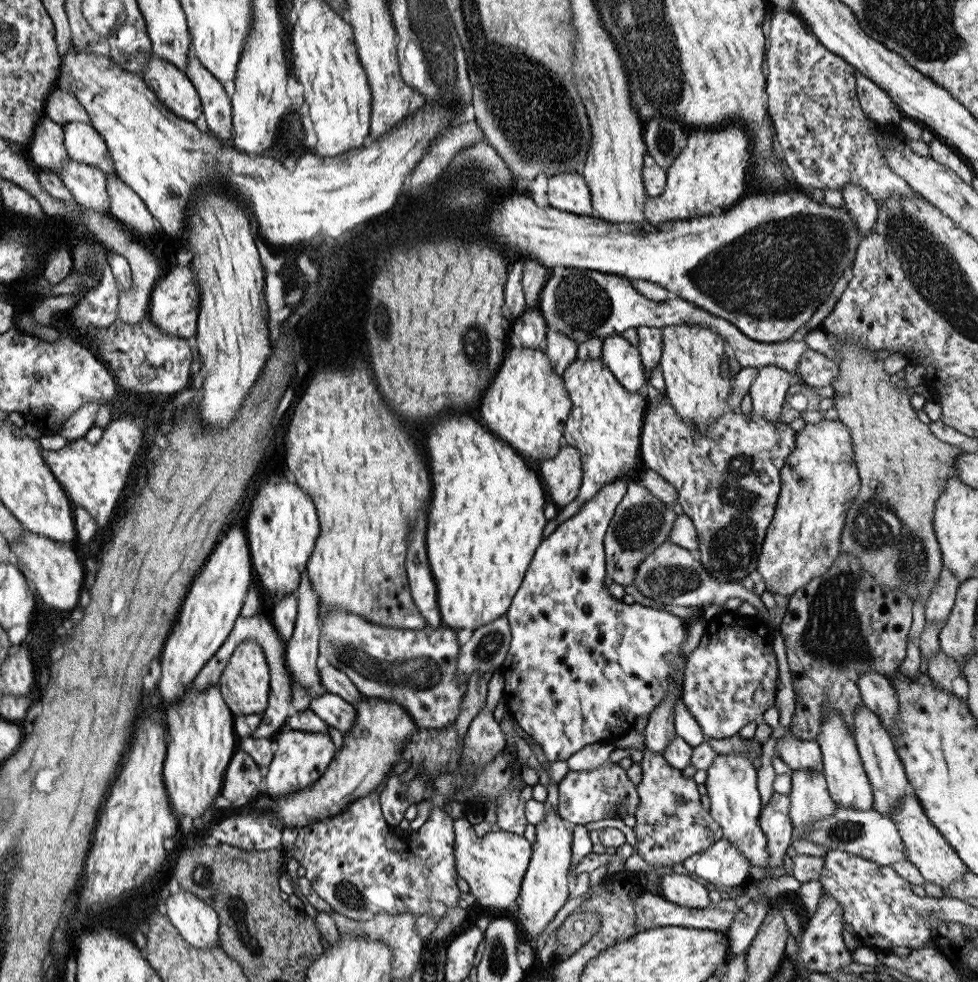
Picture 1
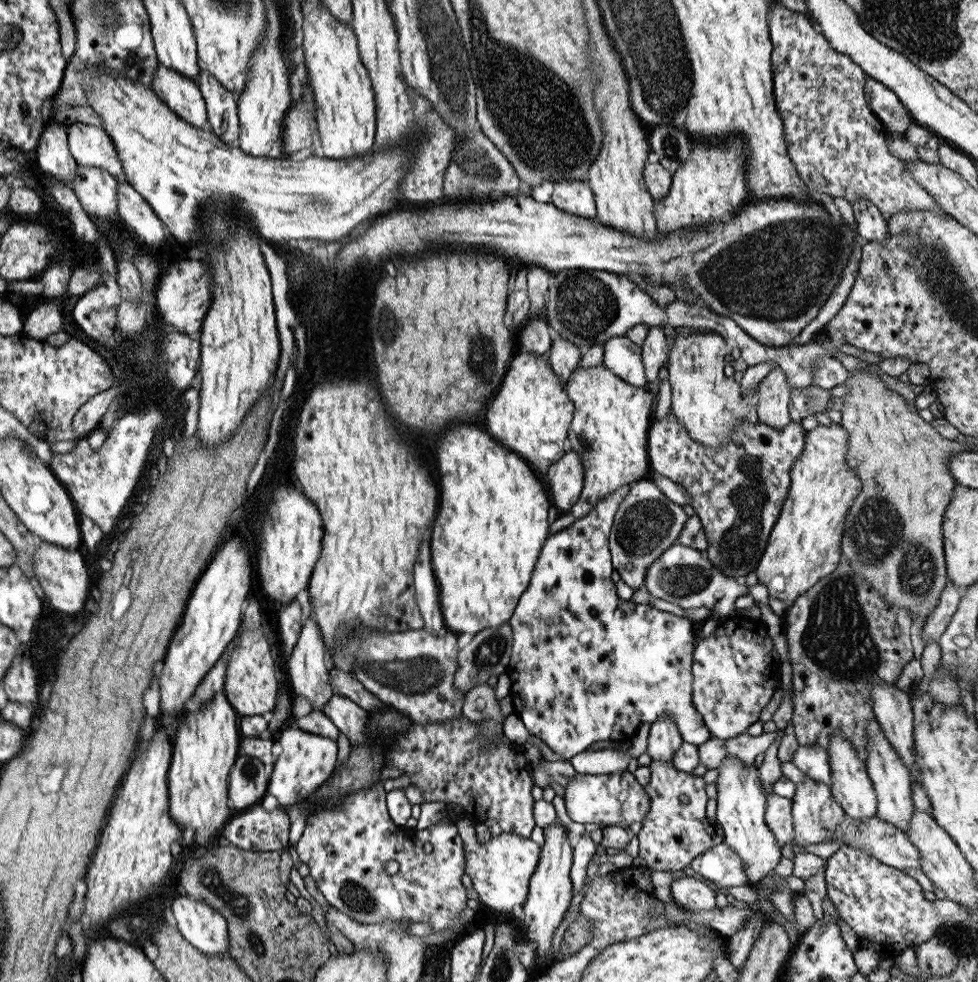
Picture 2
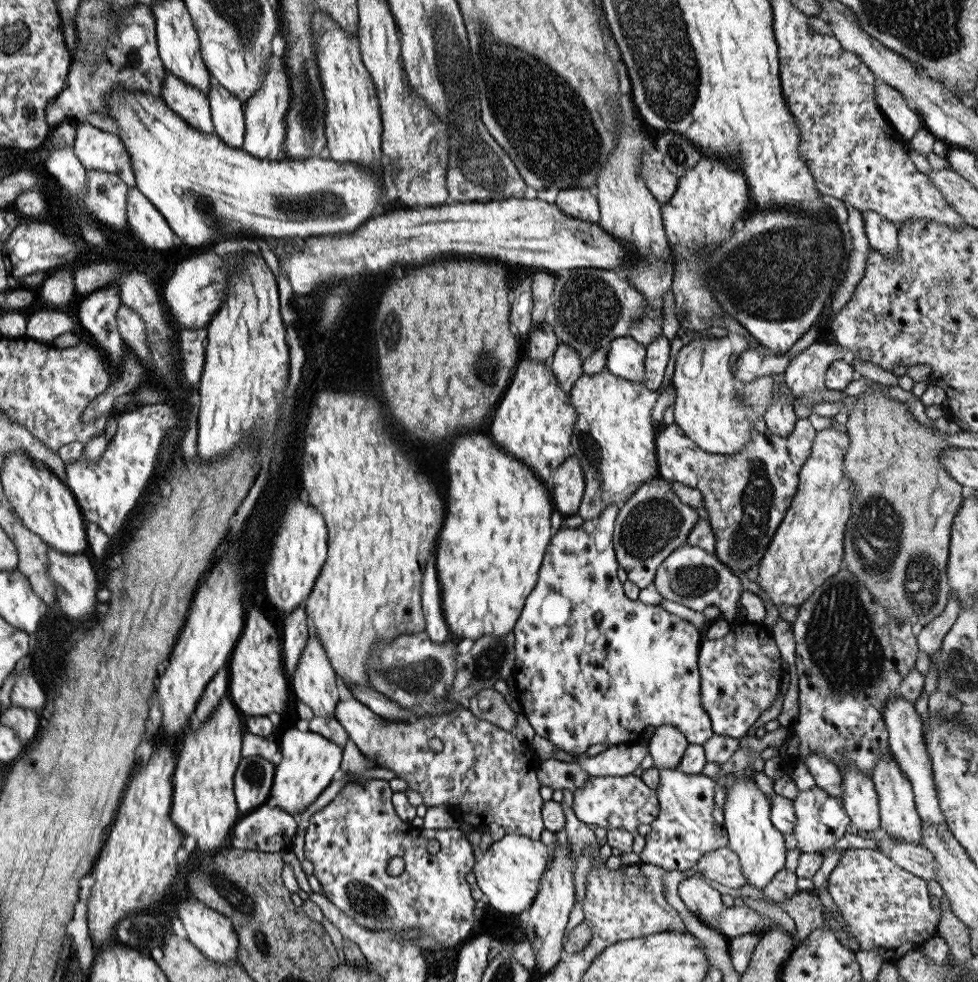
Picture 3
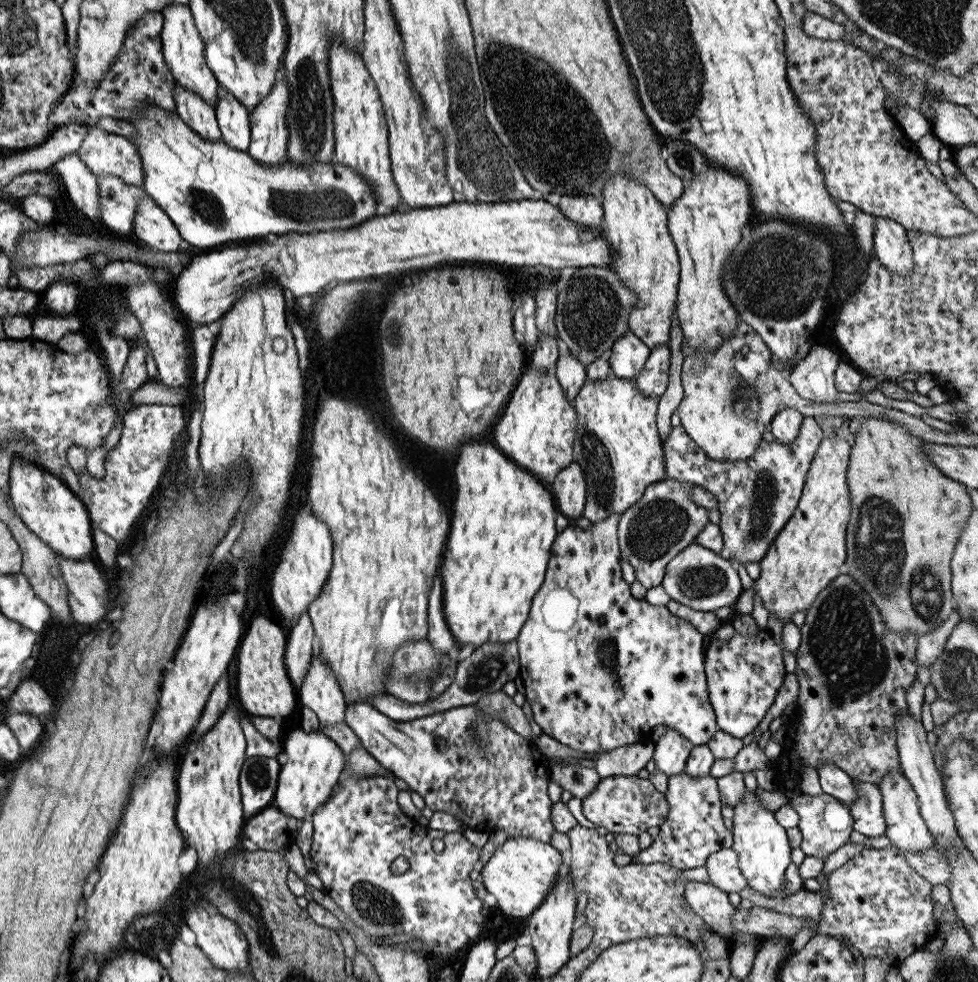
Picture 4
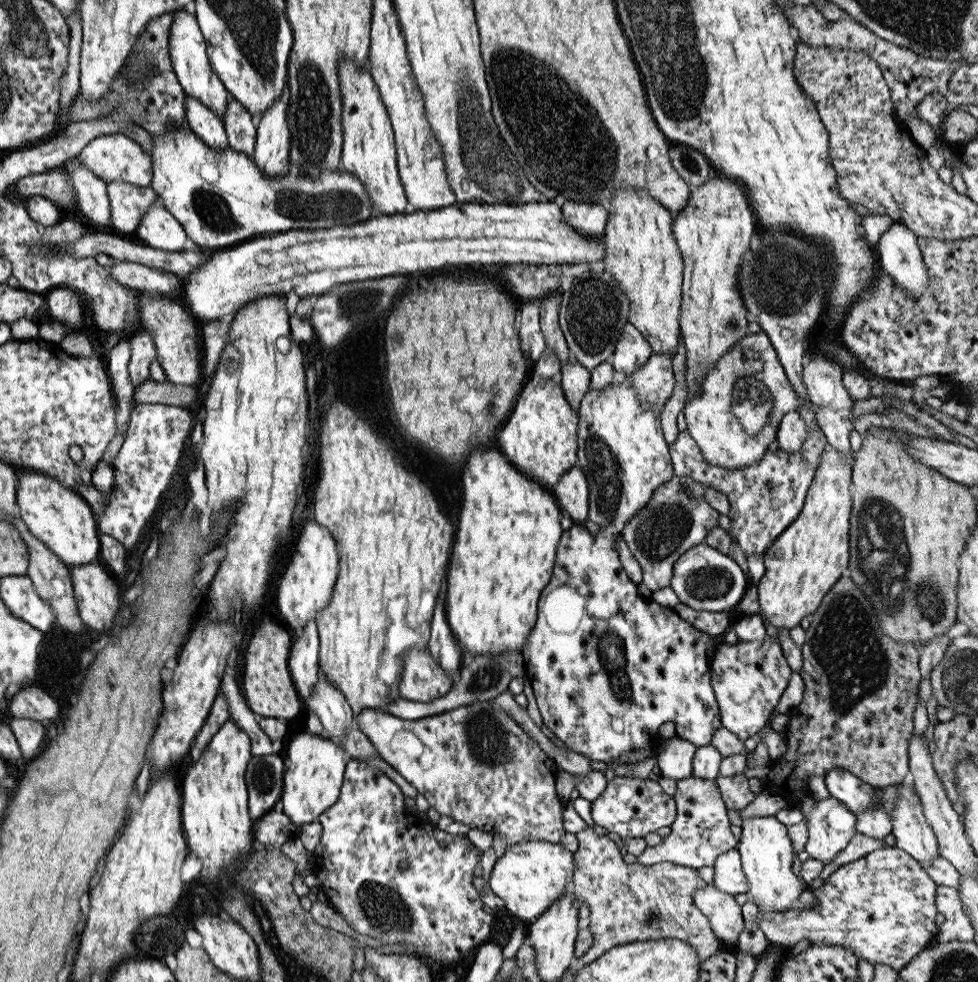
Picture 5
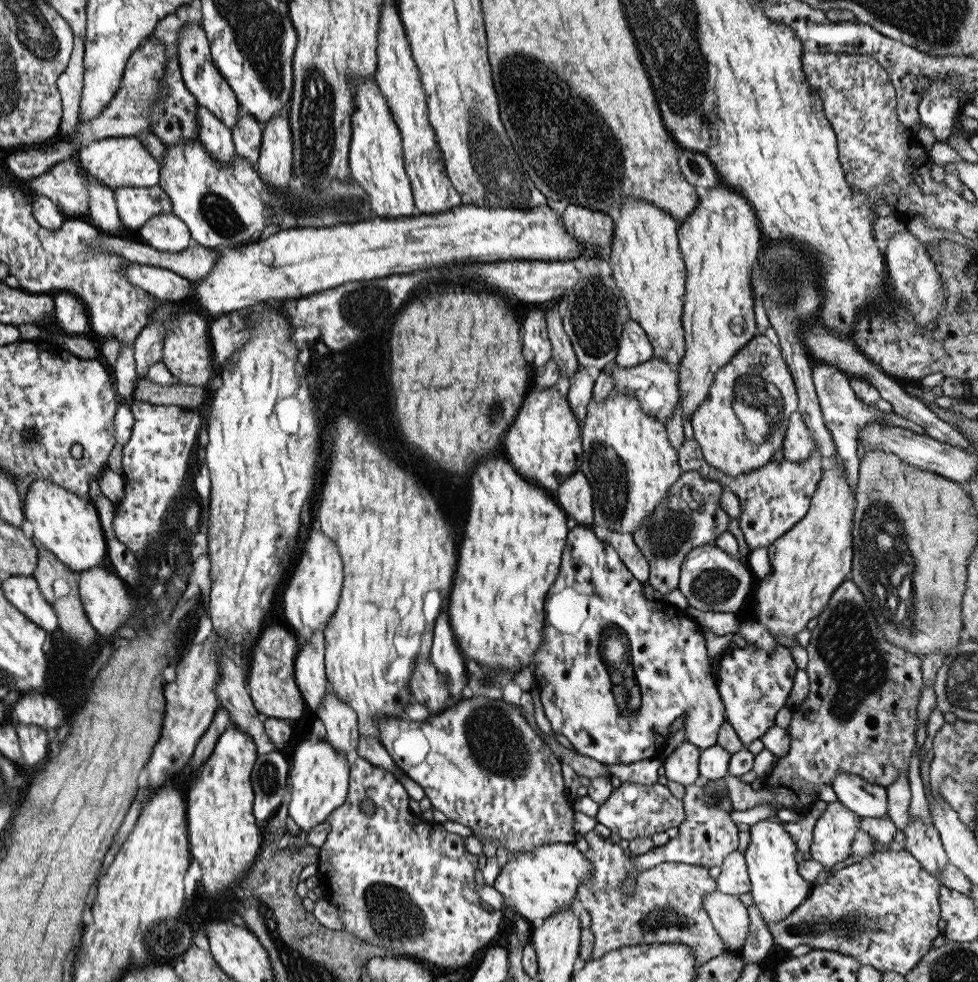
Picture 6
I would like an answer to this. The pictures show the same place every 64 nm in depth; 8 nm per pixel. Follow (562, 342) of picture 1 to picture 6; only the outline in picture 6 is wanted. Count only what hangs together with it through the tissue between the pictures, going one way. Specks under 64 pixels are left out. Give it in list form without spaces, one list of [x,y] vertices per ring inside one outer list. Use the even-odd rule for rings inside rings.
[[[586,368],[577,369],[574,377],[571,377],[568,394],[566,396],[569,406],[574,412],[579,425],[582,427],[584,418],[588,414],[588,402],[593,398],[594,378],[590,376]]]

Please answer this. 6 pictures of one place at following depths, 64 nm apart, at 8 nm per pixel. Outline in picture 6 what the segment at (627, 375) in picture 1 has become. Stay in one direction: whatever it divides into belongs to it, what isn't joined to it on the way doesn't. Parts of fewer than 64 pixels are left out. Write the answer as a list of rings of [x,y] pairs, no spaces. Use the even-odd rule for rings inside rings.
[[[628,319],[623,328],[621,340],[618,344],[618,354],[613,365],[621,368],[633,368],[652,359],[653,346],[646,336],[646,331],[638,322]]]

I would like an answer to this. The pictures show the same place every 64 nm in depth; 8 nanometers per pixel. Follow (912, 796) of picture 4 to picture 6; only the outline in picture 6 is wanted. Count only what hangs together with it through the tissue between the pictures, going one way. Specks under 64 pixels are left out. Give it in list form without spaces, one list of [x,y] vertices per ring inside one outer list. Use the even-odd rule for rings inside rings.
[[[909,818],[909,824],[901,831],[905,834],[905,850],[935,877],[949,864],[938,829],[930,824]]]

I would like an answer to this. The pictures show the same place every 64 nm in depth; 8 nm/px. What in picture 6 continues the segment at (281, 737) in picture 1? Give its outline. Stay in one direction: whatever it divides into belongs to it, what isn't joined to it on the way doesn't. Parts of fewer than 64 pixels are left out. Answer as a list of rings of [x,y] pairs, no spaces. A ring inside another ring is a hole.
[[[298,735],[286,751],[290,762],[289,777],[294,785],[288,814],[304,832],[310,832],[310,828],[326,821],[338,806],[346,802],[351,778],[350,764],[328,742],[314,743],[304,735]]]

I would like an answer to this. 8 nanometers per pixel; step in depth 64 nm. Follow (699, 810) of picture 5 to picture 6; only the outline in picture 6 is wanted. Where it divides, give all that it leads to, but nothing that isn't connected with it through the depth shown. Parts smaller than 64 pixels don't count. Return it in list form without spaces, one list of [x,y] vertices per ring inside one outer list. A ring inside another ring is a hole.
[[[696,783],[685,788],[686,797],[682,798],[682,803],[684,803],[684,811],[686,811],[686,820],[677,826],[679,828],[678,836],[670,838],[665,846],[657,846],[653,850],[639,855],[633,862],[635,875],[664,862],[707,867],[721,866],[727,855],[738,851],[740,830],[731,819],[731,813],[724,812],[720,808],[720,804],[708,804],[704,800],[704,790]]]

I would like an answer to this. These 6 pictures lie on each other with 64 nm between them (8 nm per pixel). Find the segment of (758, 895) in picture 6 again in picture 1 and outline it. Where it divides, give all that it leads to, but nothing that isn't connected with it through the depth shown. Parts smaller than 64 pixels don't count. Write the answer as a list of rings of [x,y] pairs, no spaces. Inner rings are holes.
[[[726,754],[717,757],[708,770],[706,789],[710,798],[711,818],[720,825],[723,838],[728,840],[752,866],[766,868],[771,860],[768,837],[762,831],[758,818],[762,812],[762,797],[758,791],[757,769],[753,762],[743,755]]]

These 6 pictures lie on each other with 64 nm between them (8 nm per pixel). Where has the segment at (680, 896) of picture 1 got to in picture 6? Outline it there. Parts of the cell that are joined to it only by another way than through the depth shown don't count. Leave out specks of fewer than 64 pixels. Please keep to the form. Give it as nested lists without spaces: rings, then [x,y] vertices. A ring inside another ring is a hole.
[[[719,890],[704,896],[702,905],[714,929],[727,947],[727,952],[740,956],[750,930],[750,916],[740,897],[724,894]]]

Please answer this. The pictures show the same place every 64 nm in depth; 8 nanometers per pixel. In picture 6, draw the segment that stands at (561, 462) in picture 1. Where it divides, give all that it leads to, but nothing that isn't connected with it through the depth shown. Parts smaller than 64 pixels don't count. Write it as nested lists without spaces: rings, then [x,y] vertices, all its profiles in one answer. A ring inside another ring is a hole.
[[[582,471],[574,472],[568,480],[564,480],[553,496],[562,510],[581,526],[594,524],[594,495]]]

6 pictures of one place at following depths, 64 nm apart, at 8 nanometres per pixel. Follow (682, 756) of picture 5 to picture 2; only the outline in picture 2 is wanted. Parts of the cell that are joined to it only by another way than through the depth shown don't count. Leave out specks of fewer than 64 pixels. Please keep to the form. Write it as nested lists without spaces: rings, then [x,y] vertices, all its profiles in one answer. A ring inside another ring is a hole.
[[[658,719],[650,728],[647,753],[654,761],[672,762],[683,742],[680,731],[672,720]]]

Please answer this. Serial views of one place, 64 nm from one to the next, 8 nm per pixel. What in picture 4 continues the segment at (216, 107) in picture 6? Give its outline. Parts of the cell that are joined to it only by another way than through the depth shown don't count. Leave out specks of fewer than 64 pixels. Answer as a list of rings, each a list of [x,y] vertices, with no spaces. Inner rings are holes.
[[[174,4],[166,6],[162,10],[164,15],[164,28],[162,28],[162,53],[172,76],[177,80],[180,86],[186,90],[192,90],[194,94],[202,96],[210,106],[218,104],[218,88],[220,83],[214,76],[214,73],[206,65],[204,58],[204,43],[198,29],[196,28],[194,17],[187,5]]]

